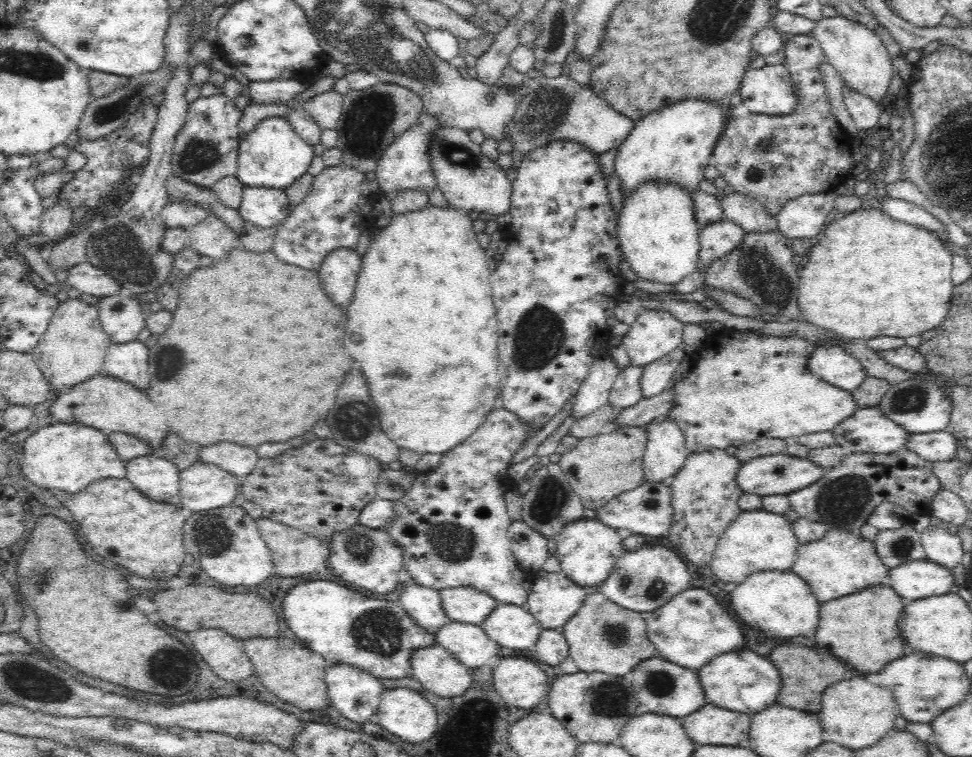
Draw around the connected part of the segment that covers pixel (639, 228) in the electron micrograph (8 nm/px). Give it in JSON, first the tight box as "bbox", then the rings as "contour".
{"bbox":[617,183,700,286],"contour":[[[642,183],[637,191],[623,199],[623,207],[617,218],[619,249],[638,278],[671,286],[696,271],[700,229],[694,218],[690,192],[672,183]]]}

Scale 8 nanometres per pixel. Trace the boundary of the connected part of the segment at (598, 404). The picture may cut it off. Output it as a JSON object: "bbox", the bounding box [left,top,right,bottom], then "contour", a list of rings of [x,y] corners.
{"bbox":[568,354,620,421],"contour":[[[608,354],[594,361],[588,376],[582,381],[582,386],[573,396],[575,400],[572,402],[568,417],[577,421],[606,405],[612,384],[620,371]]]}

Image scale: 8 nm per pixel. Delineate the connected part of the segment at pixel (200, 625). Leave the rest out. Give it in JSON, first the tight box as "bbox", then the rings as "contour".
{"bbox":[154,586,278,642],"contour":[[[186,586],[180,589],[166,589],[154,594],[154,602],[158,606],[158,616],[178,631],[185,633],[198,630],[218,629],[228,633],[240,642],[255,638],[272,638],[278,634],[276,612],[270,604],[256,594],[226,594],[210,586]]]}

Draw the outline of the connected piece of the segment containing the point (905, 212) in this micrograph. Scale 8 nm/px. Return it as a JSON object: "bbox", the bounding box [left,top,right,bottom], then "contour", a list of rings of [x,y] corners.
{"bbox":[880,195,944,237],"contour":[[[887,195],[883,197],[883,200],[880,203],[881,209],[888,213],[890,218],[895,221],[906,222],[943,237],[944,227],[942,227],[942,224],[934,218],[932,214],[928,213],[924,207]]]}

